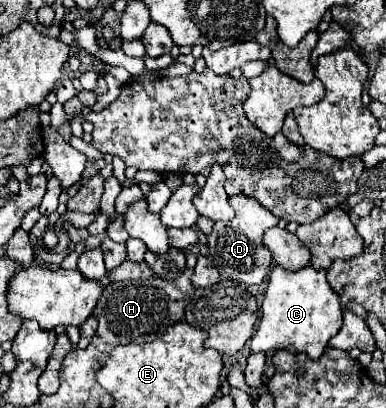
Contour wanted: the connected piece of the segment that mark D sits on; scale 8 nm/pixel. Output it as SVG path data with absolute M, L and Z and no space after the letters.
M247 195L229 197L229 203L231 207L235 207L237 215L229 223L219 221L213 225L213 231L209 235L209 245L207 245L211 261L215 263L217 269L227 273L235 281L241 281L245 285L261 285L265 279L263 275L271 271L271 253L267 251L267 247L263 247L261 237L265 229L275 227L279 219L271 211L267 211L263 205L259 205L257 199Z

